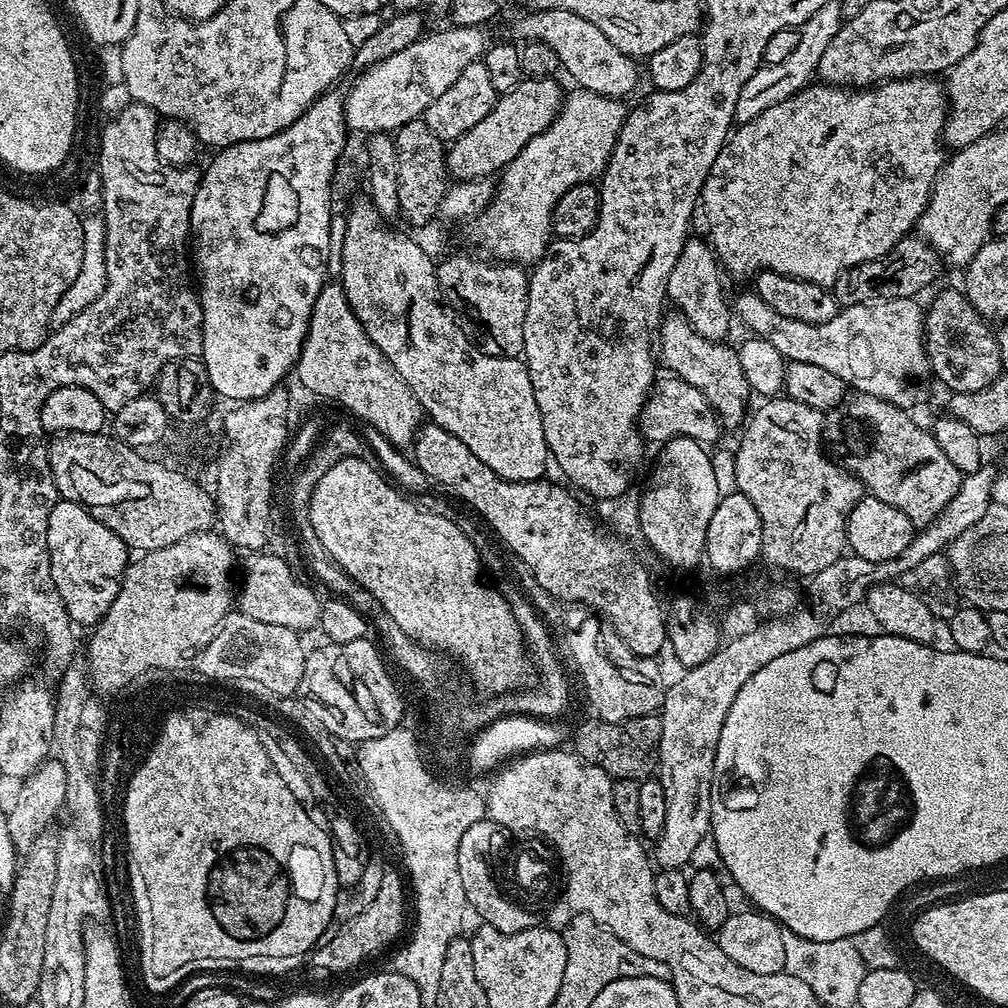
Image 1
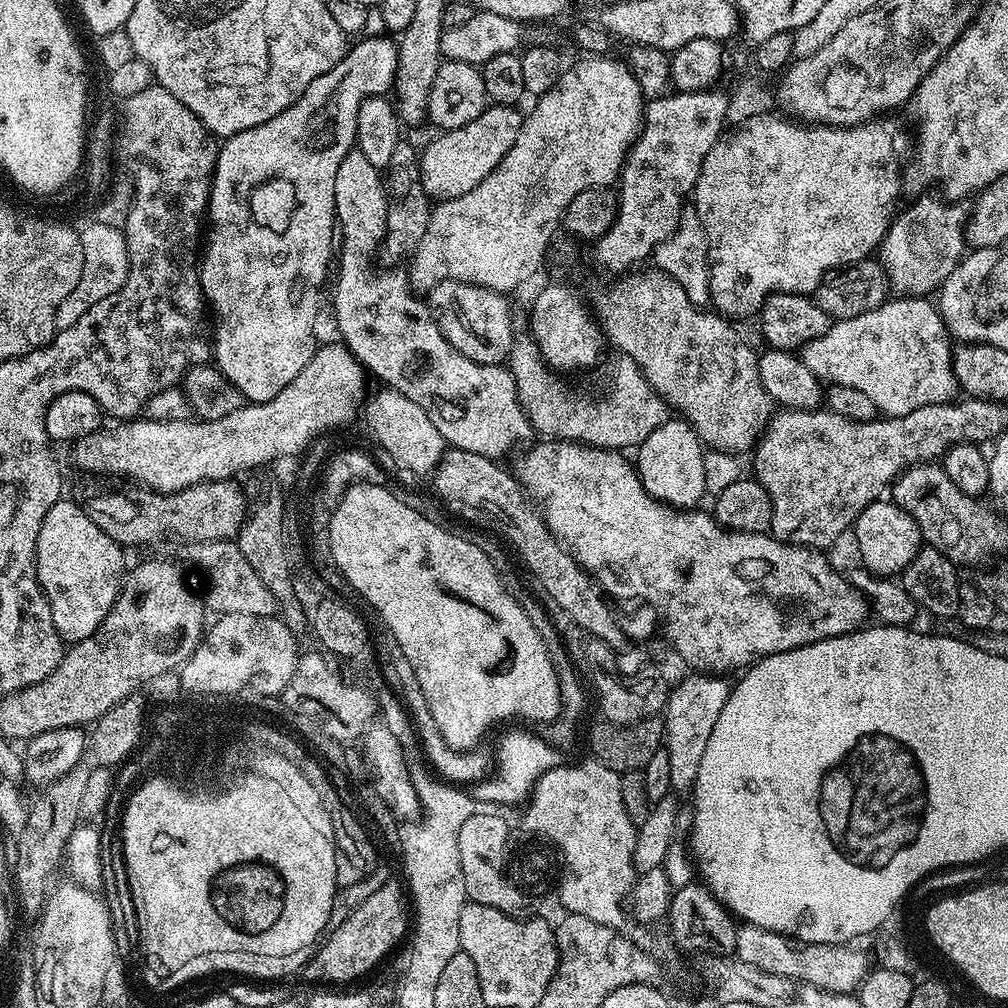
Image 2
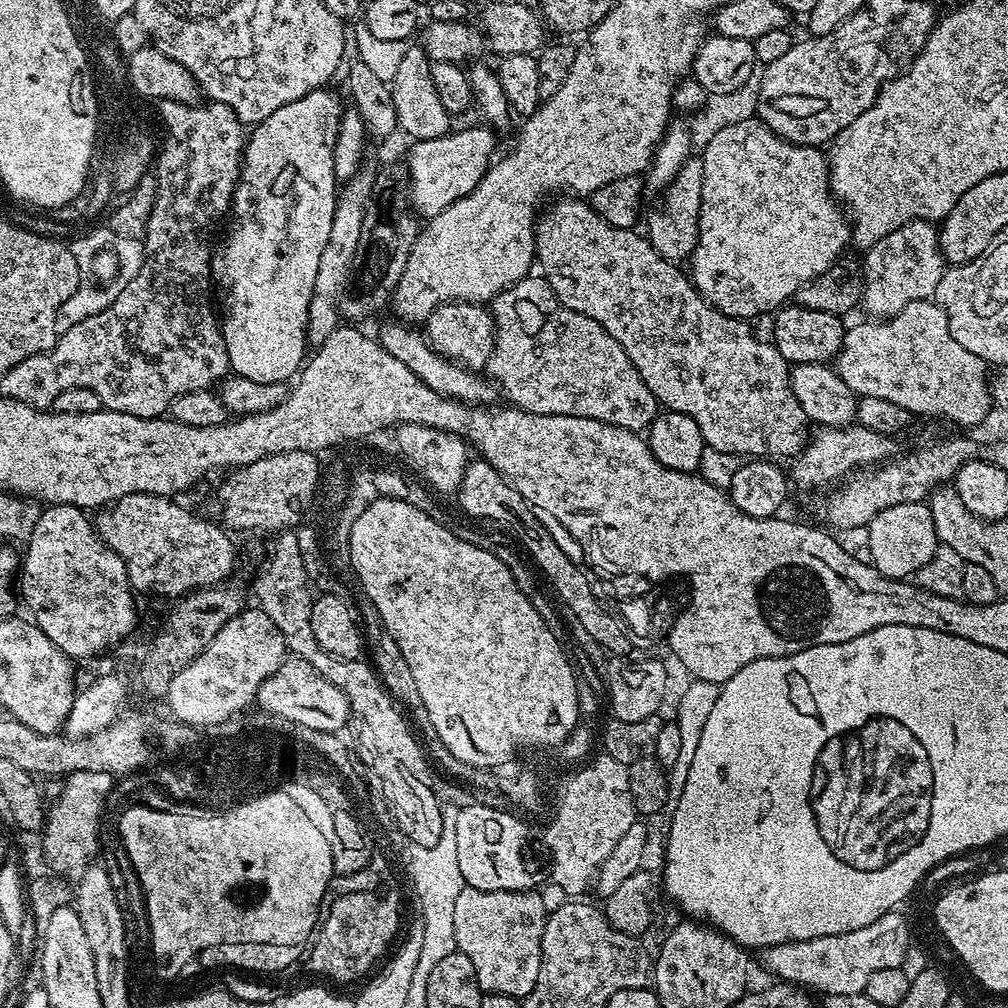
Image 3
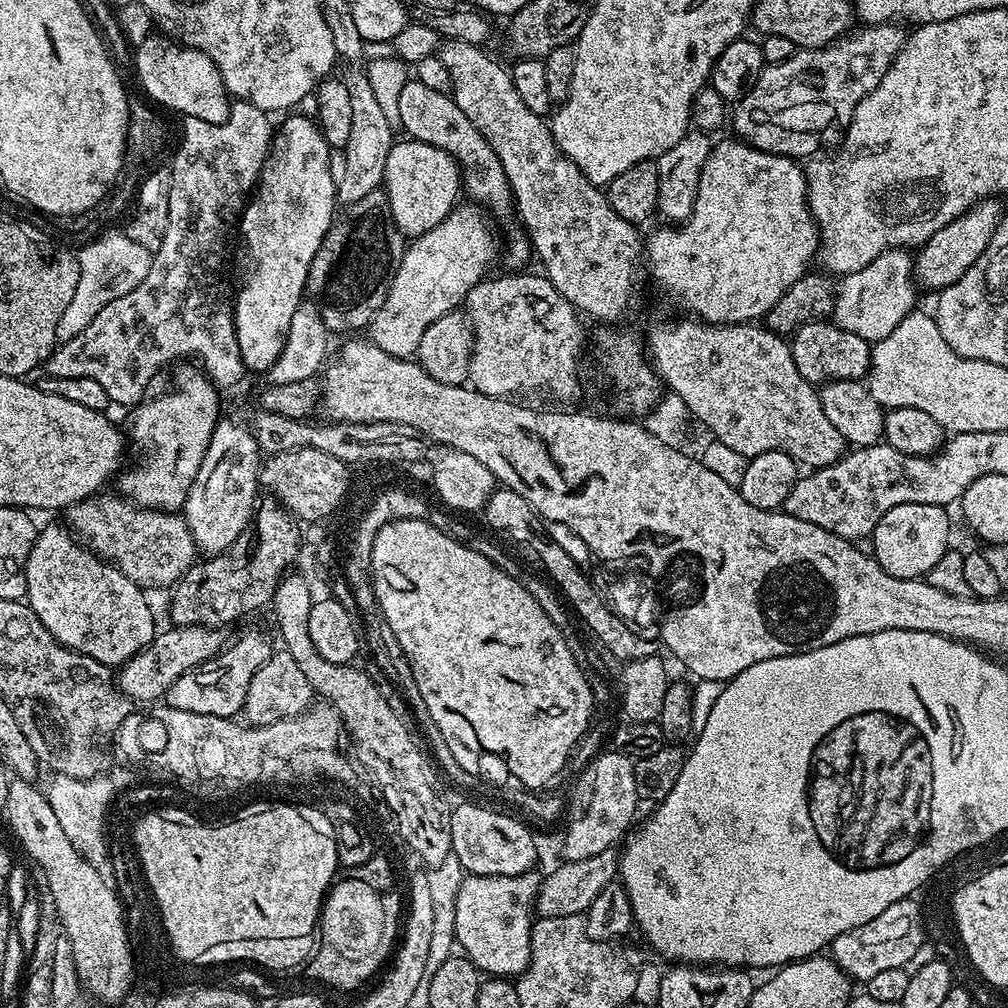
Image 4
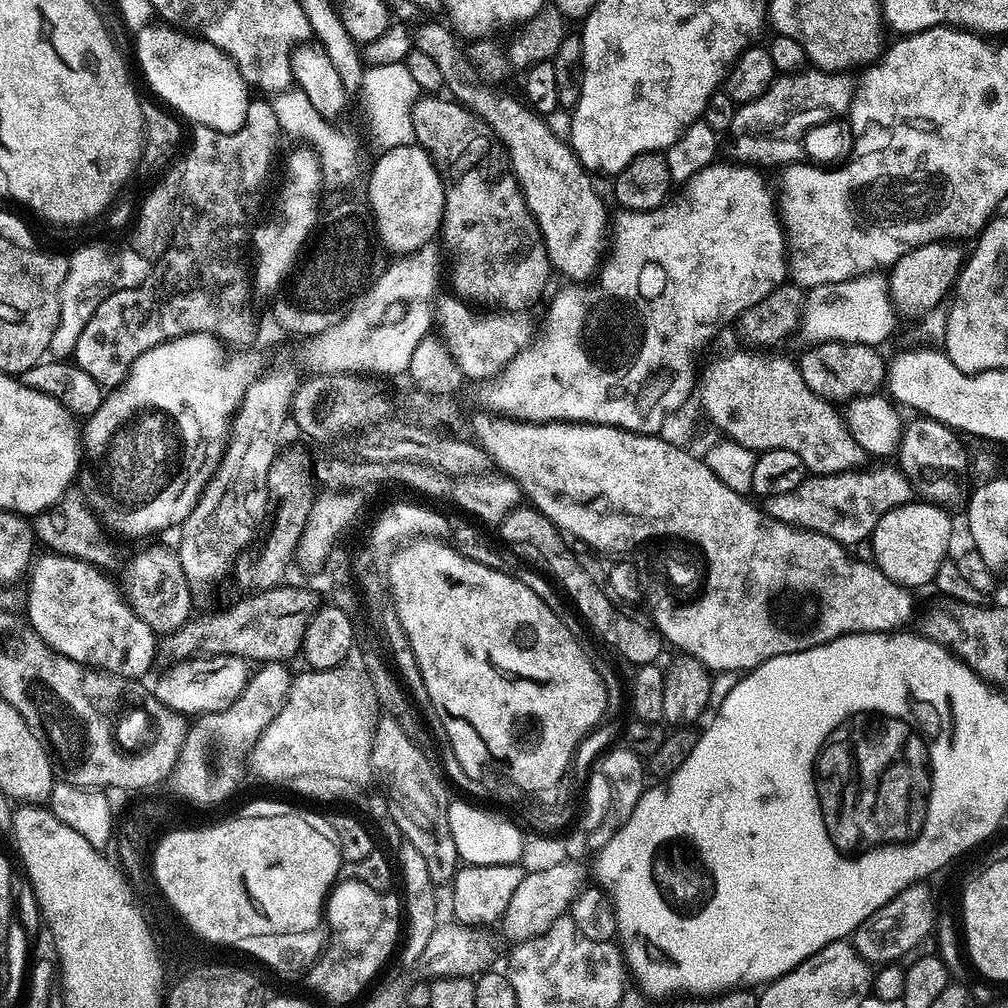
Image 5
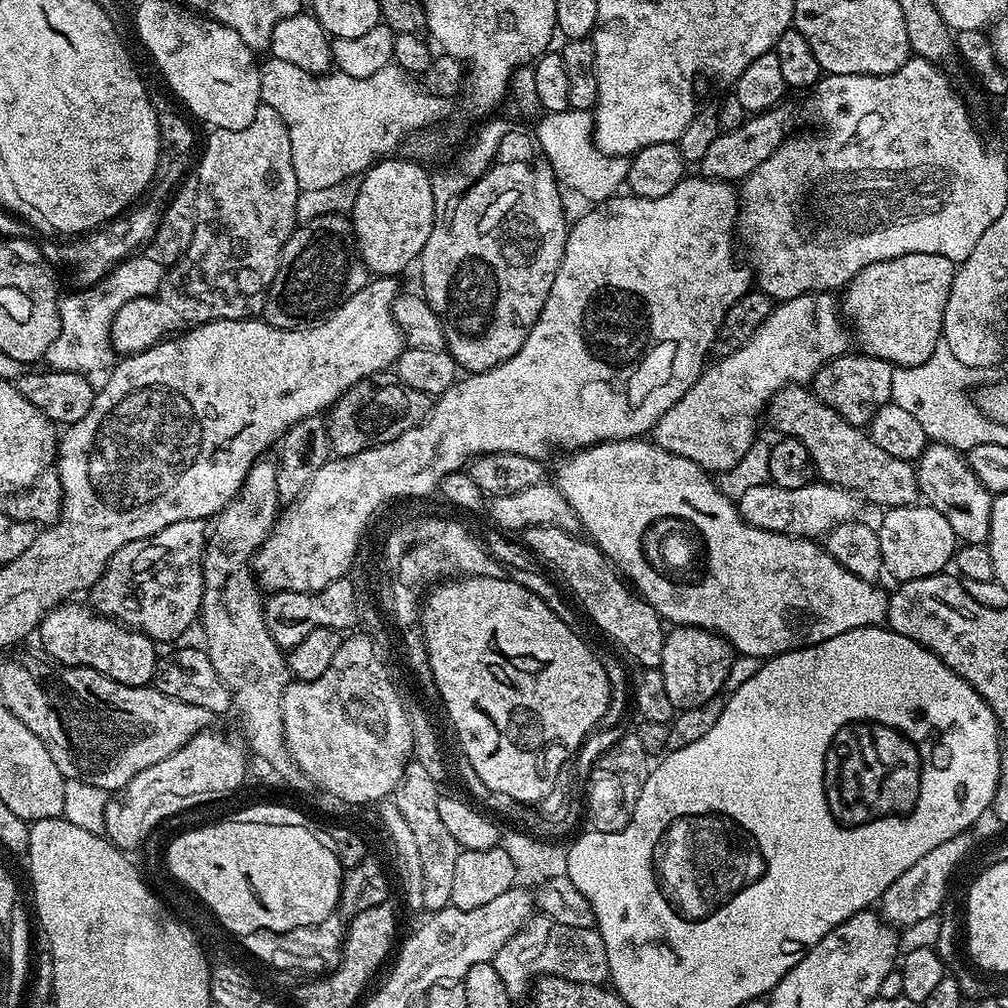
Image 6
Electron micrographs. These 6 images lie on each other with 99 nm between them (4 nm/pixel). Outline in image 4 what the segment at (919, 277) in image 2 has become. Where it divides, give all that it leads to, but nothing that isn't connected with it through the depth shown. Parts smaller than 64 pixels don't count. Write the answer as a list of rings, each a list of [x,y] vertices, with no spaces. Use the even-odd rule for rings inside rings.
[[[891,248],[870,266],[843,277],[836,284],[836,307],[834,323],[842,330],[850,330],[850,334],[858,334],[858,338],[869,342],[884,340],[917,307],[916,292],[918,285],[914,279],[914,260],[902,248]]]

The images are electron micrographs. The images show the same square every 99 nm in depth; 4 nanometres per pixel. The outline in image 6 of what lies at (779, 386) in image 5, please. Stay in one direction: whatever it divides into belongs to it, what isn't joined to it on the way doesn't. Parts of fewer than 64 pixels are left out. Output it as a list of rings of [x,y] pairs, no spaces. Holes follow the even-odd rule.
[[[789,384],[776,393],[768,403],[766,420],[780,431],[781,437],[793,436],[802,442],[802,446],[806,446],[816,475],[823,483],[849,488],[867,503],[869,500],[877,504],[880,510],[910,506],[921,499],[916,469],[909,461],[886,454],[886,450],[882,450],[882,446],[878,446],[878,442],[874,442],[864,428],[846,423],[807,387]]]

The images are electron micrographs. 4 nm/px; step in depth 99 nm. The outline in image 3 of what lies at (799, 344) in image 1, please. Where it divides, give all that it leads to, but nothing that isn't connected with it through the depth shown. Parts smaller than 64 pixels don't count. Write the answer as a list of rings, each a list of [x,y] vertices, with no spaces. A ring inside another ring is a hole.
[[[919,300],[918,302],[910,302],[910,306],[902,309],[897,316],[884,318],[868,318],[865,324],[856,324],[847,329],[844,334],[844,341],[840,347],[840,352],[836,355],[834,367],[836,372],[842,378],[842,382],[846,382],[846,386],[850,386],[850,390],[855,392],[857,397],[869,396],[870,398],[886,398],[886,402],[894,402],[894,406],[902,406],[907,412],[920,416],[945,416],[948,420],[953,420],[956,424],[980,424],[988,416],[988,411],[993,411],[994,403],[992,400],[992,390],[990,387],[989,377],[984,377],[986,365],[983,360],[979,360],[974,354],[970,354],[970,350],[966,350],[966,346],[961,346],[959,342],[954,342],[954,338],[950,334],[950,326],[946,314],[940,308],[939,304],[932,300]]]

